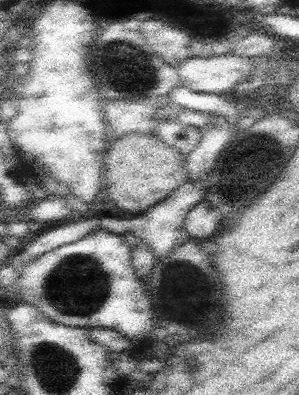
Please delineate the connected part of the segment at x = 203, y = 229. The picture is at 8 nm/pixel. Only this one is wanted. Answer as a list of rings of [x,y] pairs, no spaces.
[[[207,199],[194,206],[185,220],[188,235],[195,239],[207,239],[208,236],[214,236],[223,224],[218,209],[214,208]]]

